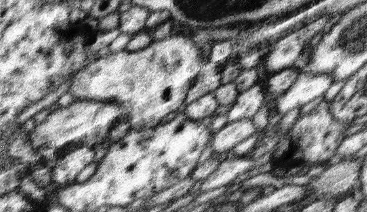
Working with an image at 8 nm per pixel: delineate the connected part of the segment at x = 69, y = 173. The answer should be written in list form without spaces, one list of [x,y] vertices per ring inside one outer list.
[[[91,144],[76,147],[67,152],[61,152],[57,165],[53,167],[53,182],[59,186],[77,183],[79,174],[93,164],[97,150]]]

